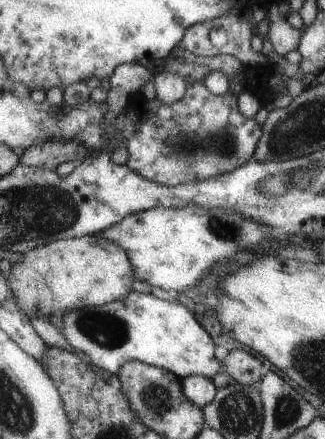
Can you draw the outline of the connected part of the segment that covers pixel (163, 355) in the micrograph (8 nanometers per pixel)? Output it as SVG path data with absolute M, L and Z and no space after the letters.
M131 291L124 299L117 299L101 306L69 311L63 316L62 332L71 347L89 355L99 369L105 369L116 375L129 361L141 361L170 370L182 379L191 375L203 375L211 379L217 372L223 371L216 357L215 340L197 322L195 314L178 301L163 300L151 293Z

